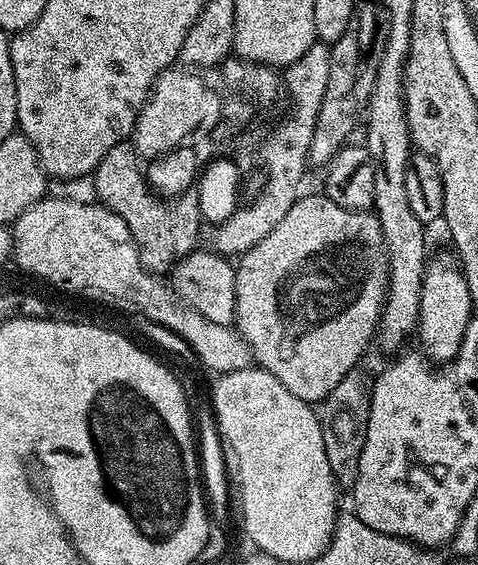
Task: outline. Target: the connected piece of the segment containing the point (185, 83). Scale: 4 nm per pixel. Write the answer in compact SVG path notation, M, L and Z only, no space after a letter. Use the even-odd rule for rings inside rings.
M171 67L154 80L154 88L132 134L132 145L139 158L145 153L158 153L166 149L166 145L176 144L178 137L183 135L211 130L223 120L221 95L197 75L202 76L186 67Z

